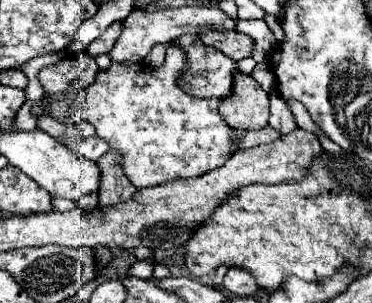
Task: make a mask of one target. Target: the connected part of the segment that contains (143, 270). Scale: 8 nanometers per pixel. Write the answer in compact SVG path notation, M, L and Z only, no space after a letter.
M135 261L133 267L129 269L129 275L137 275L137 277L143 277L143 279L149 279L151 273L153 273L153 267L155 267L153 261Z

